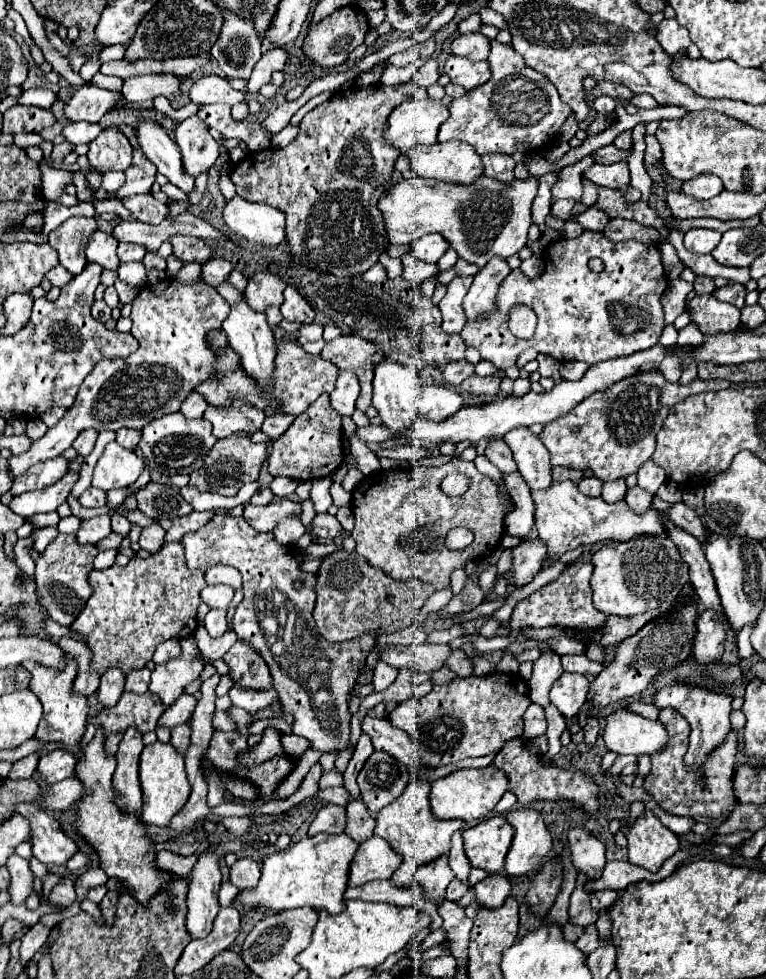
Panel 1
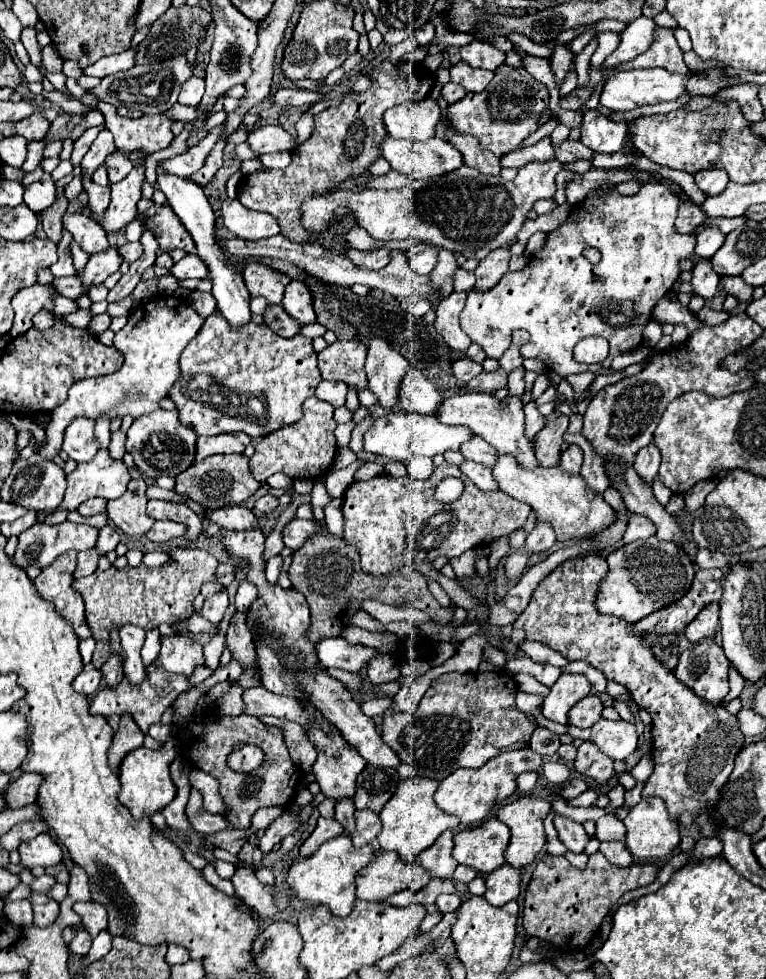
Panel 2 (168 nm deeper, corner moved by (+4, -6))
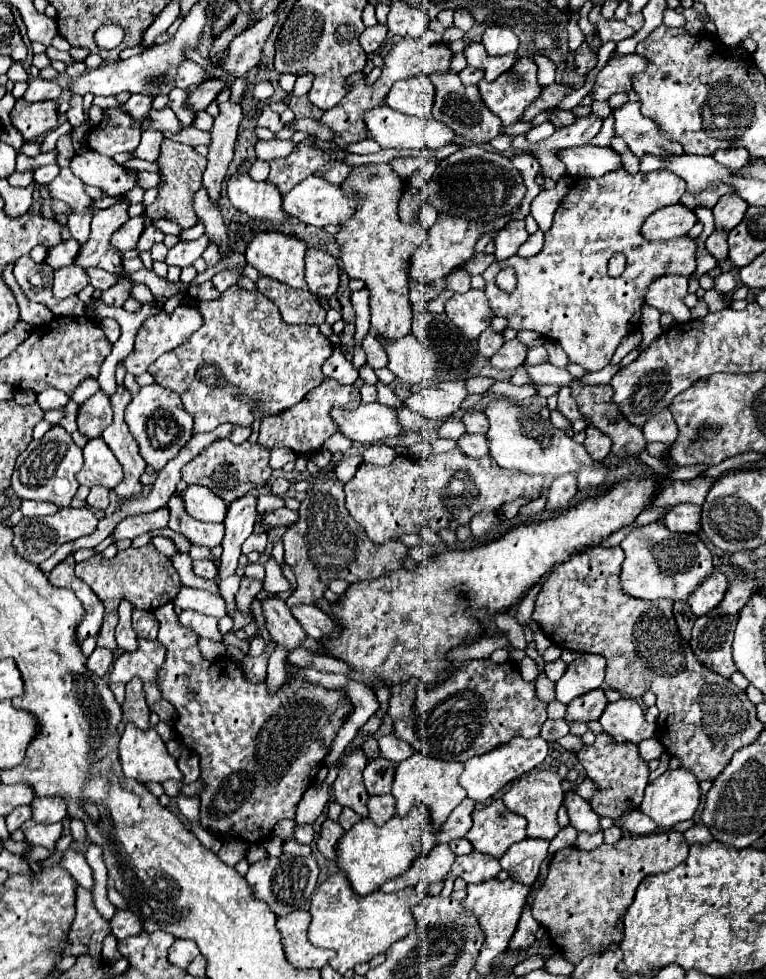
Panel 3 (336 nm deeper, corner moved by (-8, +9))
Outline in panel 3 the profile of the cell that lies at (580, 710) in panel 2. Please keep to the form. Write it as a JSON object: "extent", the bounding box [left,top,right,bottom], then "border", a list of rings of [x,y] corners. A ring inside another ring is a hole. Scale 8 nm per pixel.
{"extent":[565,688,607,722],"border":[[[597,688],[597,690],[593,690],[593,692],[587,692],[587,694],[579,696],[577,700],[569,702],[565,720],[567,720],[567,722],[571,722],[571,720],[577,720],[577,722],[599,720],[599,716],[603,714],[605,706],[607,706],[605,692]]]}

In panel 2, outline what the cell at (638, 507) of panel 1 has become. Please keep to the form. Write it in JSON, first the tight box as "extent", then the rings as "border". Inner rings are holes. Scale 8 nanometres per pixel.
{"extent":[623,515,655,543],"border":[[[631,515],[629,523],[627,523],[627,531],[623,535],[623,543],[633,543],[637,539],[649,539],[651,535],[655,535],[655,527],[653,521],[643,517],[643,515]]]}

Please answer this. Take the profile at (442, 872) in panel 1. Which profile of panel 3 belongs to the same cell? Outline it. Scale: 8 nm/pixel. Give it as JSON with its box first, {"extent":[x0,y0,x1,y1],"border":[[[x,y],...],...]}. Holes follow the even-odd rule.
{"extent":[437,798,475,844],"border":[[[465,798],[447,818],[447,822],[441,826],[441,830],[437,832],[437,842],[439,844],[449,844],[451,840],[457,838],[465,838],[465,834],[471,828],[471,812],[475,808],[475,802]]]}

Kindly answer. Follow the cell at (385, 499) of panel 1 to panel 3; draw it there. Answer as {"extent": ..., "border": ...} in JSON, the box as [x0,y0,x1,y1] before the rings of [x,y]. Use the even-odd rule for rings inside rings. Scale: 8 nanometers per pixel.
{"extent":[345,448,545,544],"border":[[[455,448],[445,454],[431,454],[427,460],[397,456],[389,466],[361,464],[353,480],[345,484],[345,496],[347,496],[345,506],[353,516],[353,520],[365,528],[373,544],[385,544],[389,540],[399,540],[403,534],[419,532],[423,526],[431,528],[433,532],[439,532],[443,528],[455,532],[459,526],[469,526],[475,514],[483,510],[497,512],[503,504],[517,498],[529,496],[531,500],[535,500],[543,494],[543,488],[545,488],[545,480],[541,476],[521,476],[521,472],[505,472],[503,468],[497,466],[497,462],[491,456],[473,460],[461,454],[459,448]]]}

